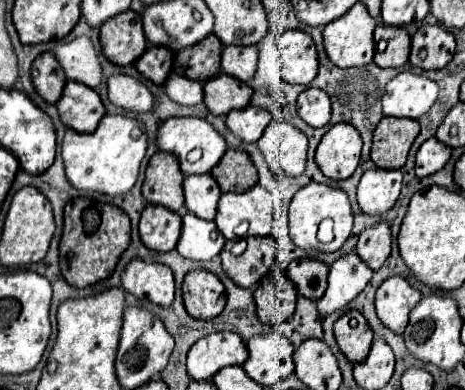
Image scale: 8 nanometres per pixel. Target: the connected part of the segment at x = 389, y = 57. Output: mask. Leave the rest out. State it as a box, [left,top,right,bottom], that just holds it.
[374,23,410,69]

